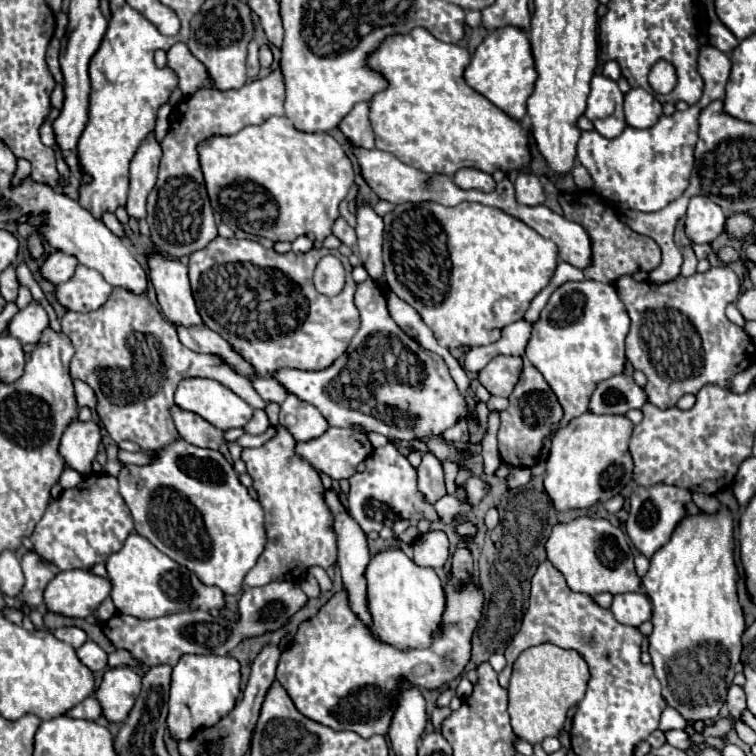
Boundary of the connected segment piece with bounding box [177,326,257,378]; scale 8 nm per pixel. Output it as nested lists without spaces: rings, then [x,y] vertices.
[[[207,326],[177,328],[177,334],[179,334],[179,340],[193,352],[219,356],[229,368],[235,368],[235,372],[249,378],[257,376],[255,368],[251,368],[251,364],[247,364],[247,360],[243,360],[243,356],[239,356],[239,352],[231,348],[231,344],[227,344],[227,340],[223,340],[217,332],[211,332]]]

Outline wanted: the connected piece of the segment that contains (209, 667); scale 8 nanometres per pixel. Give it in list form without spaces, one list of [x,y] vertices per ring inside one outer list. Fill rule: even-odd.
[[[183,654],[171,674],[167,726],[177,740],[191,738],[195,730],[217,724],[227,716],[241,692],[241,666],[233,656]]]

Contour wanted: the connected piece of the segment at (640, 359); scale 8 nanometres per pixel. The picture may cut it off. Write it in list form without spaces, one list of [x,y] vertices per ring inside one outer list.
[[[729,266],[689,278],[679,276],[667,284],[635,282],[621,276],[615,288],[631,318],[625,354],[633,368],[647,376],[649,404],[671,408],[683,394],[697,394],[707,384],[729,388],[731,378],[755,362],[751,338],[725,316],[725,306],[739,296],[739,278]]]

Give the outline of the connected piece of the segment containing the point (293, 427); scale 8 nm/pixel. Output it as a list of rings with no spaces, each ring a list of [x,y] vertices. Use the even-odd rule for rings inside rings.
[[[289,394],[281,404],[279,424],[283,424],[283,428],[287,428],[297,442],[313,440],[329,428],[327,420],[315,406],[301,402],[293,394]]]

